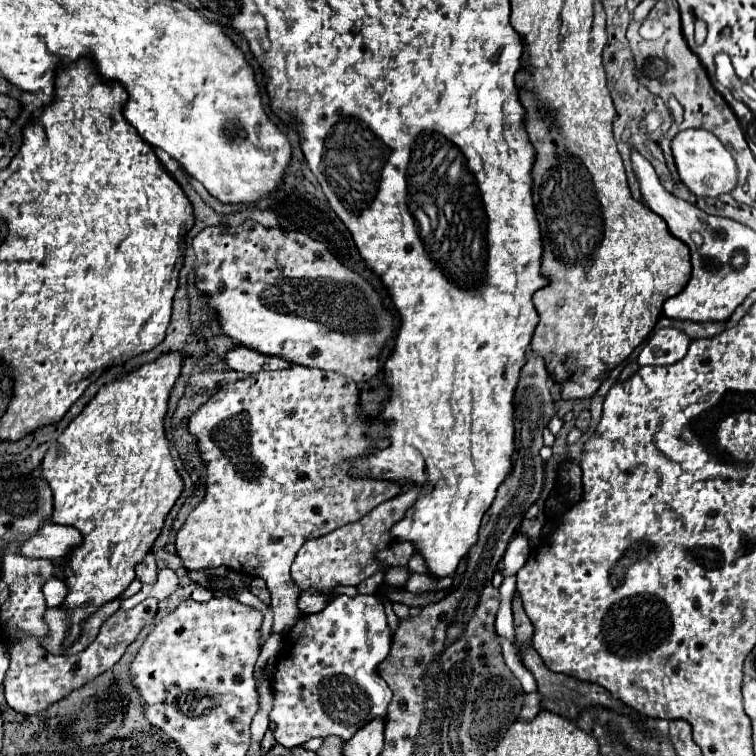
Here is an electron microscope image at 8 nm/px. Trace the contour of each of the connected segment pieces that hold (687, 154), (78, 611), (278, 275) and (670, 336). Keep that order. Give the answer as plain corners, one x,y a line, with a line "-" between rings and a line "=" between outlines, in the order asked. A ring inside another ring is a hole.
686,129
672,139
672,153
682,183
700,197
718,197
730,193
738,183
738,167
716,135
706,129
=
170,351
170,353
164,353
164,355
160,355
158,359
154,359
152,363
146,363
146,365
140,365
138,369
134,369
134,371
130,371
130,373
124,373
122,377
118,377
118,379
114,379
114,381
110,381
110,383
106,383
104,387
100,387
100,391
96,393
96,397
84,407
84,411
64,429
64,433
56,439
56,445
52,445
48,451
46,451
46,455
44,455
44,461
42,461
42,475
44,475
44,479
50,483
50,487
52,487
52,493
54,493
54,517
52,517
52,521
54,523
60,523
60,525
72,525
72,527
76,527
76,529
80,529
80,533
82,533
82,537
84,537
84,541
82,541
82,545
78,545
72,553
70,553
70,557
68,557
68,567
66,567
66,583
68,583
68,599
66,599
66,603
62,603
62,605
66,605
66,607
72,607
72,621
74,621
74,627
72,627
72,637
76,639
76,635
80,633
80,619
84,619
84,615
92,615
92,611
96,611
96,607
102,607
104,603
108,603
108,599
114,599
116,595
120,595
132,581
134,581
134,567
136,567
136,563
140,563
142,559
144,559
144,555
152,549
152,545
154,545
154,541
156,541
156,537
160,535
160,531
162,531
162,527
164,527
164,521
166,521
166,517
168,517
168,513
170,513
170,509
174,507
174,503
178,501
178,497
182,495
182,491
184,491
184,481
182,481
182,477
178,475
178,471
176,471
176,465
174,465
174,459
172,459
172,455
170,455
170,443
168,443
168,439
166,439
166,433
164,433
164,417
166,417
166,411
168,411
168,399
170,399
170,393
172,393
172,389
174,389
174,383
176,383
176,379
180,377
180,371
182,371
182,365
184,365
184,359
186,359
186,355
184,353
180,353
180,351
=
246,221
240,227
228,227
228,225
216,225
216,227
206,227
204,231
200,231
194,241
192,247
196,251
196,287
208,295
210,299
210,307
216,309
218,317
220,317
220,325
224,329
224,333
232,339
236,339
240,345
252,347
258,353
268,353
268,355
280,355
284,359
292,359
292,363
296,365
304,365
304,367
318,367
318,369
326,369
326,371
338,371
346,377
350,377
356,383
368,381
378,373
378,357
382,347
386,345
386,341
394,335
394,317
392,313
384,307
382,297
378,295
378,291
358,273
354,273
350,267
342,265
328,249
324,243
314,241
312,237
298,233
298,231
284,231
284,229
266,229
258,223
=
660,329
656,331
642,353
638,355
640,365
672,365
678,363
688,351
690,339
678,329

